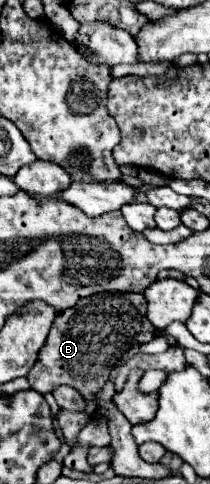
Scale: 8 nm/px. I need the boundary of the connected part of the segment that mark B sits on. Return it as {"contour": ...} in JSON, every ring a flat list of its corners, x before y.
{"contour":[[120,292,94,294,90,298,80,300,74,308,68,308,66,312,56,316,50,328,50,334,46,338,46,344,40,350,38,362,32,368,32,372,28,372,28,382,32,390,40,394,52,392,58,384,68,384,84,396,88,404,86,414,58,416,60,428,70,446,74,446,78,432,92,418,92,412,96,412,98,404,94,400,94,394,108,382,110,370,118,364,122,352,128,352,134,344,152,340,154,330,156,328,146,318,146,296,132,294,132,292,130,294,120,294]]}

